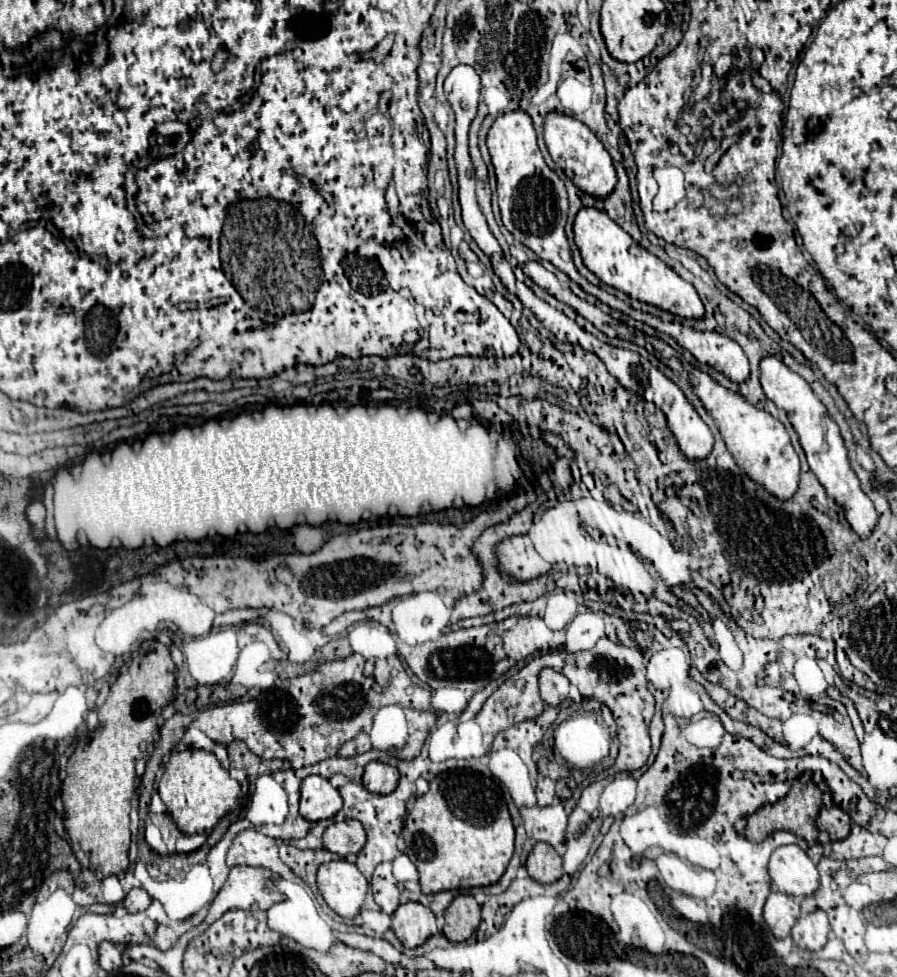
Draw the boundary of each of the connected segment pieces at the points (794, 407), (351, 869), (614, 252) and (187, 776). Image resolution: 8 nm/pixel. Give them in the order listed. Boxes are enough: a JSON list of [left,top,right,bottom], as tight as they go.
[[761,357,879,539],[317,859,367,919],[573,207,705,319],[157,749,243,835]]

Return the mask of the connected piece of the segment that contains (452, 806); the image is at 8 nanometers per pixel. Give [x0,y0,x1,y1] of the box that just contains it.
[405,769,515,895]

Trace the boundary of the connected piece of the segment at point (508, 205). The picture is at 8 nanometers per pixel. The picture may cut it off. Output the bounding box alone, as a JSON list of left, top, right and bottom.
[487,111,635,319]

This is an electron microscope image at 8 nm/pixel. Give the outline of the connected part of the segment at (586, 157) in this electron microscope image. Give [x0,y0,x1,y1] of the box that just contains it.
[545,113,617,199]

